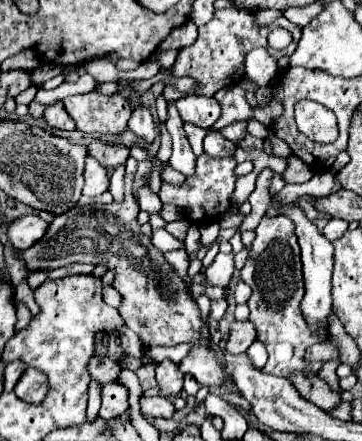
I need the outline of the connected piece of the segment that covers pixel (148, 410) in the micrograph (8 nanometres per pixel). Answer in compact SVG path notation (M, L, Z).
M160 395L140 397L140 407L142 407L144 415L150 415L150 417L170 419L176 413L176 407L172 405L172 401L166 397L160 397Z

